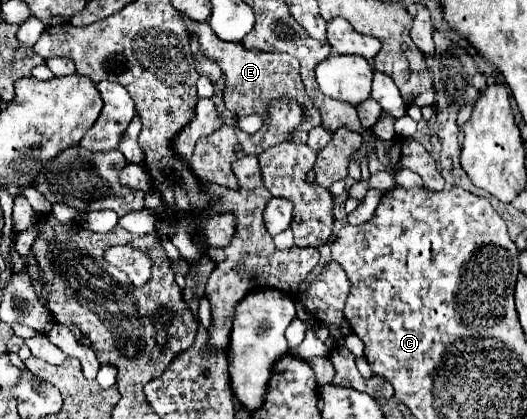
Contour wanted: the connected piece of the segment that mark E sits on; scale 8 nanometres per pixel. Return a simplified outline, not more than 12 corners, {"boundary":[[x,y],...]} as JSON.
{"boundary":[[183,17],[225,79],[225,107],[265,115],[269,101],[309,103],[299,61],[221,41]]}

